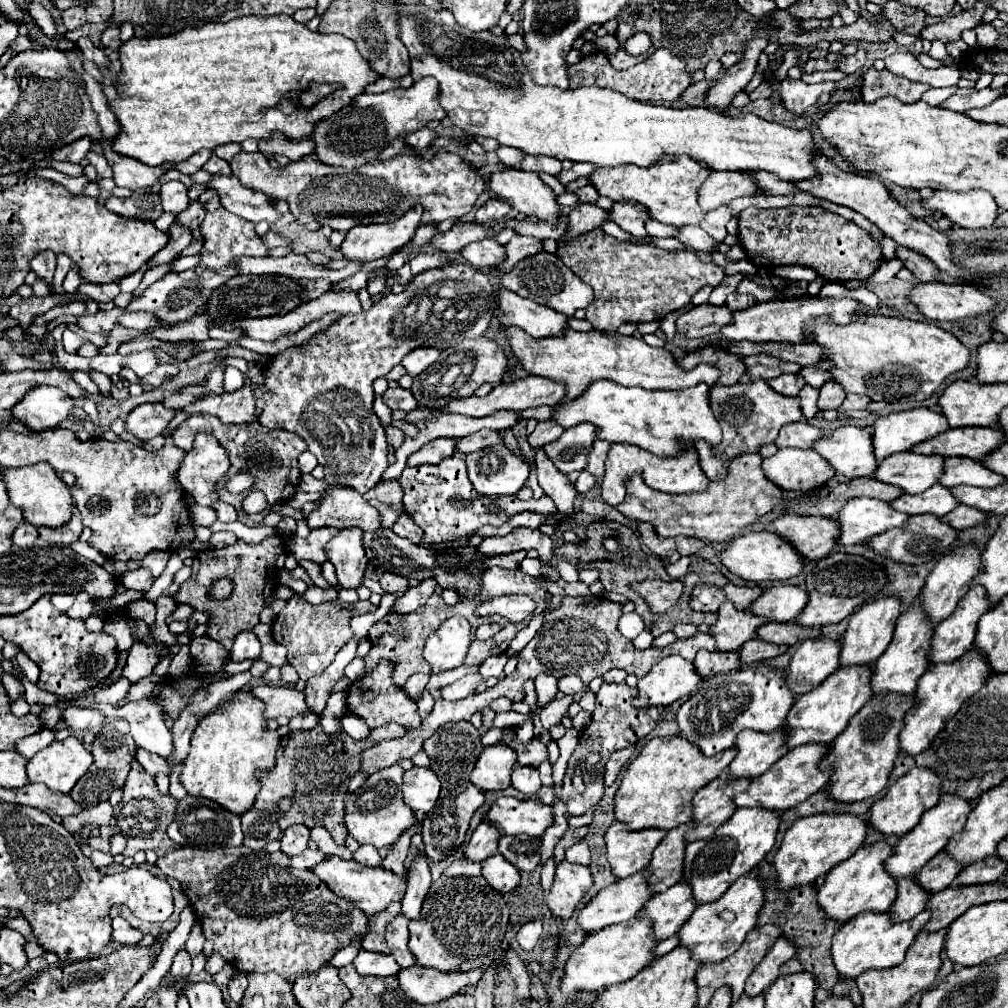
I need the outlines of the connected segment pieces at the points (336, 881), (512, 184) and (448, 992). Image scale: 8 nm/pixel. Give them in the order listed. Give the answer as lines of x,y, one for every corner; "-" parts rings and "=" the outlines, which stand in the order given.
331,857
329,861
313,867
313,871
329,885
329,889
335,895
357,903
357,907
361,907
361,911
365,911
367,915
385,911
389,903
401,901
407,889
407,877
399,877
385,867
365,867
365,865
359,865
357,861
345,861
341,857
=
513,167
495,171
489,177
489,191
533,219
555,223
559,217
557,195
533,171
=
409,967
399,973
399,983
405,995
417,1003
437,1003
445,1001
449,997
459,995
461,991
475,987
483,975
481,969
471,969
471,971
461,971
461,973
443,973
435,971
429,967

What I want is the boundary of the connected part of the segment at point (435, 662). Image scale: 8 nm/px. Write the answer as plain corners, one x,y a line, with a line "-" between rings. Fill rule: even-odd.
465,617
447,619
435,633
427,637
423,657
431,665
431,673
443,673
461,667
469,651
469,623

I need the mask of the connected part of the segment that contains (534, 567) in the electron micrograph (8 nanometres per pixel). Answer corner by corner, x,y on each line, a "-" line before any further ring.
525,559
521,565
519,565
519,569
525,573
525,575
531,575
531,577
541,577
541,563
539,563
539,559

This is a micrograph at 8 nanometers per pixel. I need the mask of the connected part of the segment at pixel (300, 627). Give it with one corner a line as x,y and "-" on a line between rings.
293,595
285,609
275,617
273,623
273,639
287,647
287,663
295,667
303,681
309,681
315,675
321,675
335,659
335,653
353,637
349,627
351,617
371,613
377,607
371,601
357,601
357,603
341,603
329,601
321,605
311,605
303,601
299,595

